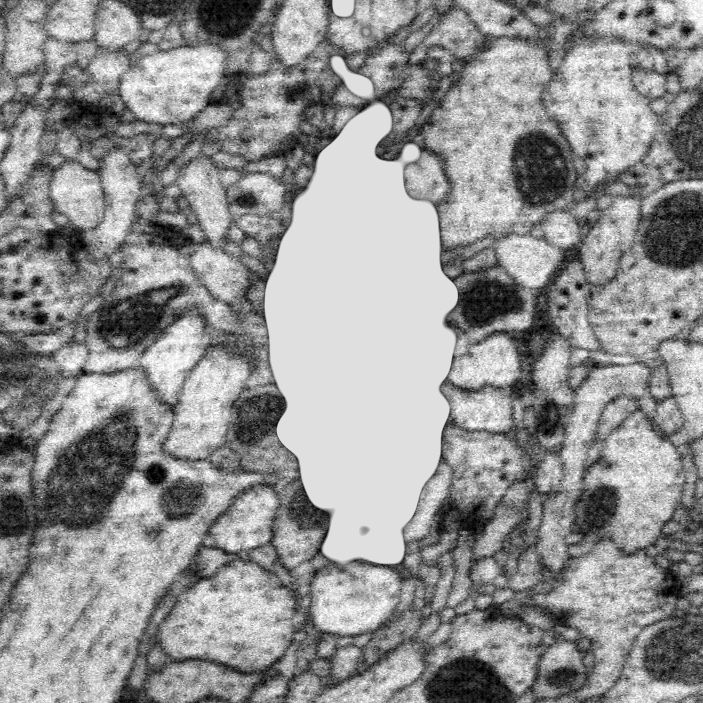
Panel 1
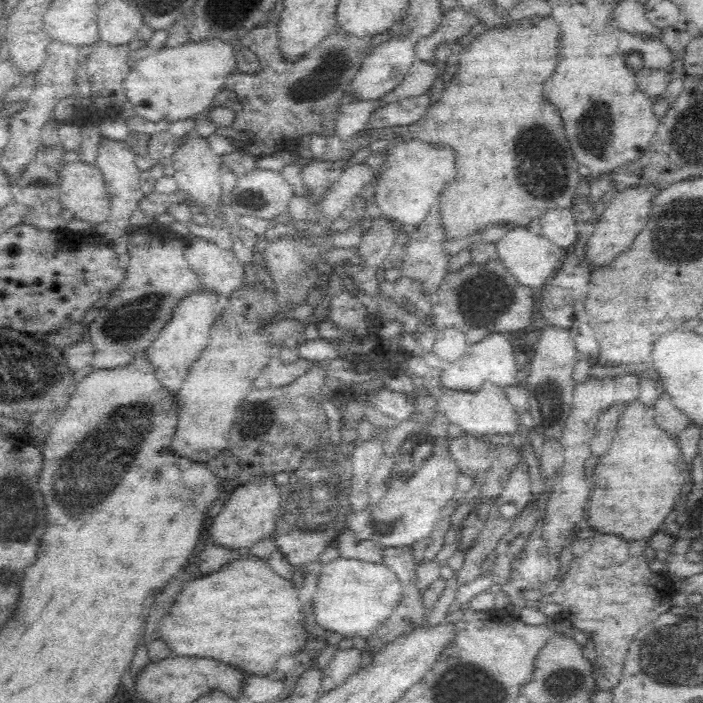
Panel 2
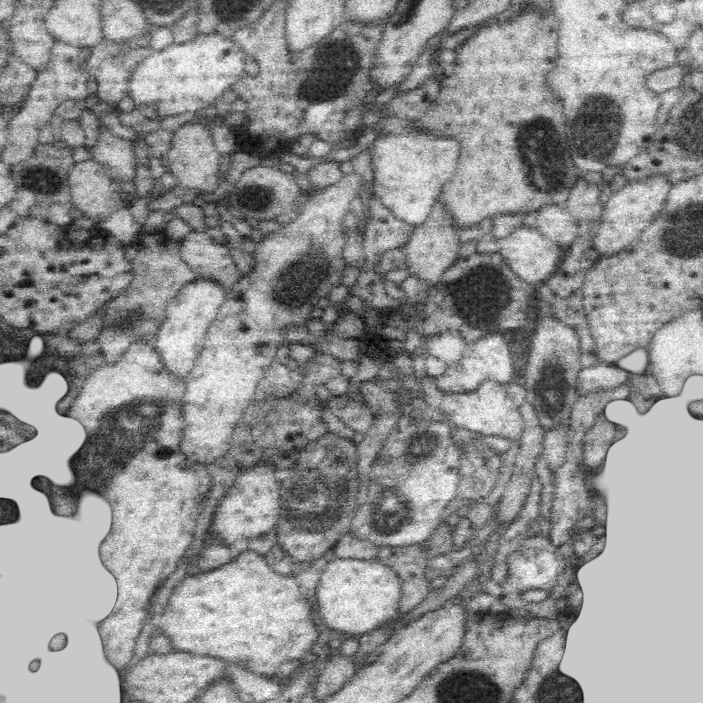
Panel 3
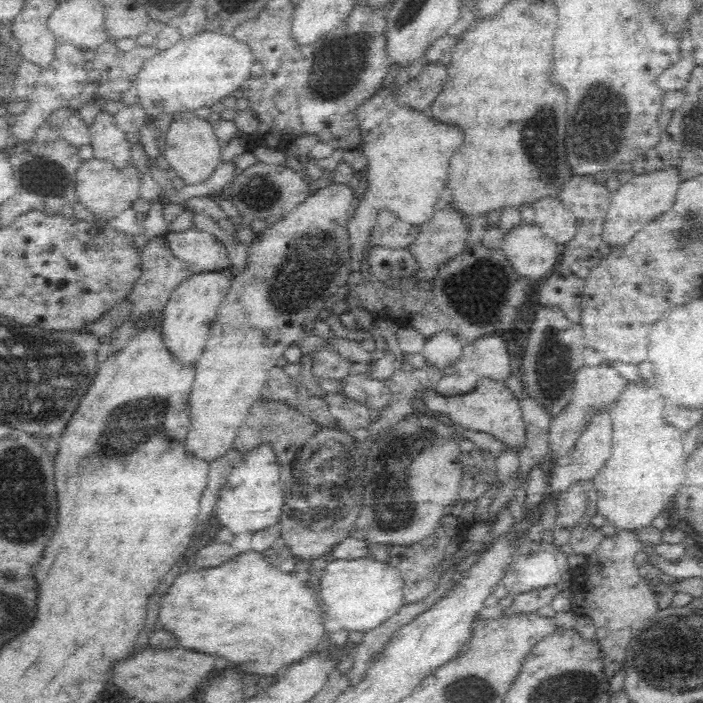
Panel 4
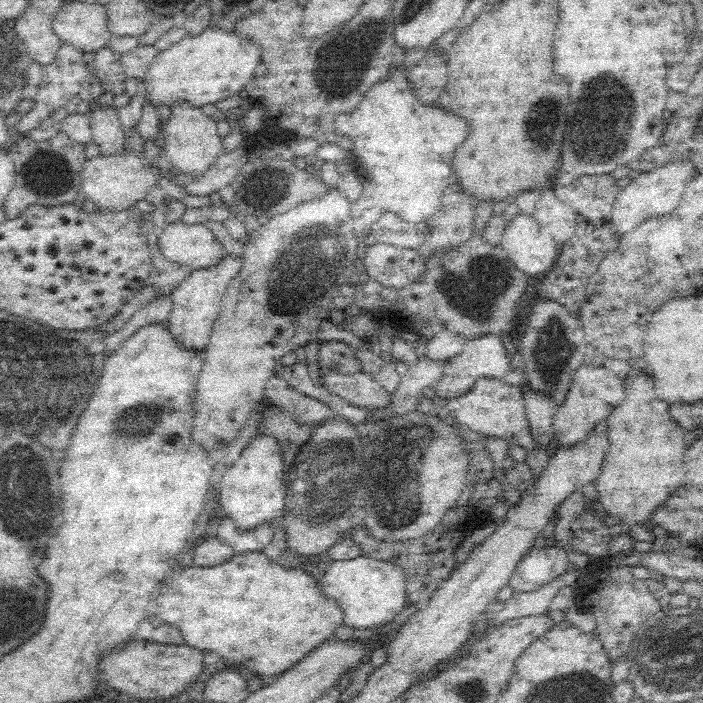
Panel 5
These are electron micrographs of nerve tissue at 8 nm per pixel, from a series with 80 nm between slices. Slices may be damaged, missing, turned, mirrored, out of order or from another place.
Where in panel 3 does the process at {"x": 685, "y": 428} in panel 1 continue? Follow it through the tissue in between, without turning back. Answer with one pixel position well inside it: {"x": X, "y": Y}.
{"x": 691, "y": 368}

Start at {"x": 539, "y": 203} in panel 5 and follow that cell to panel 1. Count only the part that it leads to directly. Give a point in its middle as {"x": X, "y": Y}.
{"x": 562, "y": 229}

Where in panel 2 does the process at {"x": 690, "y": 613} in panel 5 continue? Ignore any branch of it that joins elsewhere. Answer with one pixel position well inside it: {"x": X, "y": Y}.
{"x": 675, "y": 658}

